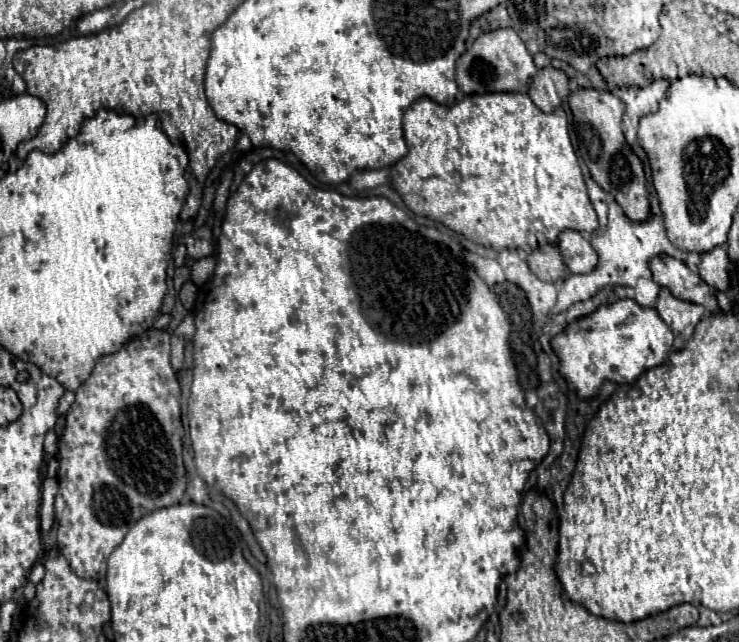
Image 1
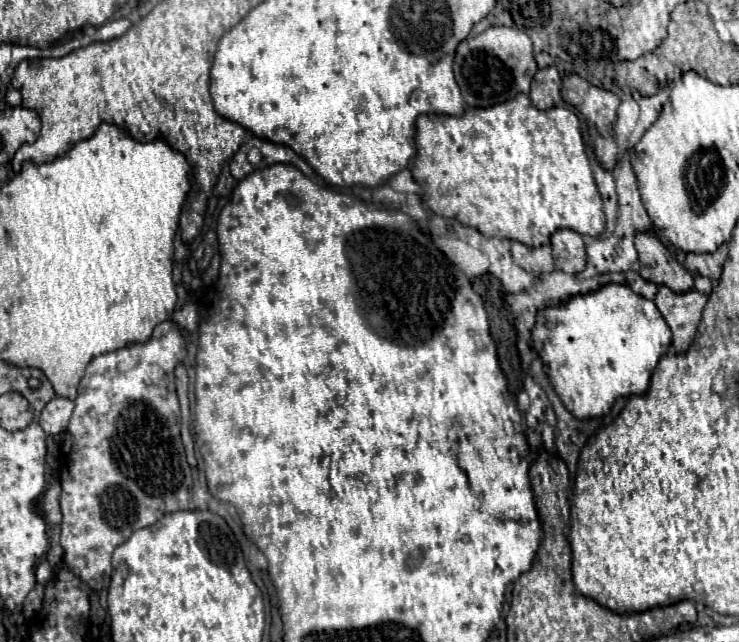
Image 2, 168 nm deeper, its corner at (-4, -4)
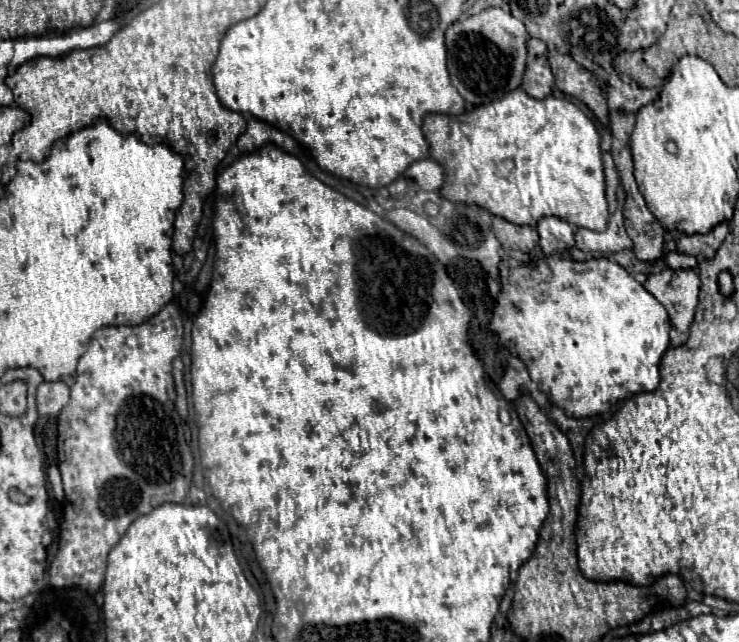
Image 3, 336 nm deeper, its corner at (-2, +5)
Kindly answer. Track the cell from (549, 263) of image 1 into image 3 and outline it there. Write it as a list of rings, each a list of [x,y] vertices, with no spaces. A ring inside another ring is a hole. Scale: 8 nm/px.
[[[492,217],[492,229],[502,247],[522,253],[532,253],[538,245],[538,233],[532,227],[526,225],[514,225],[502,217]]]

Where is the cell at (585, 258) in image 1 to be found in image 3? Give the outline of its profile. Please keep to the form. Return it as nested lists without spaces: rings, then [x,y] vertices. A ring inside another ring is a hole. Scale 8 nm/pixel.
[[[542,217],[536,225],[536,231],[540,235],[538,245],[544,255],[560,253],[574,247],[574,229],[560,217]]]

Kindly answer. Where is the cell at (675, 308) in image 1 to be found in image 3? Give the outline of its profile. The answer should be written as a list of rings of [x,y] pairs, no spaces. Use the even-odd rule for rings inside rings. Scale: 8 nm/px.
[[[666,267],[660,273],[648,275],[644,287],[666,307],[670,315],[672,323],[670,343],[674,347],[684,345],[698,305],[700,277],[696,275],[696,271],[694,269],[674,271]]]

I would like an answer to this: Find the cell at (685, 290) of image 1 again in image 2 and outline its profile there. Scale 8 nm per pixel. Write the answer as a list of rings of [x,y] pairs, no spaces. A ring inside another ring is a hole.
[[[652,234],[636,236],[636,250],[640,260],[640,276],[656,286],[668,286],[674,292],[688,292],[694,288],[694,276],[670,256],[668,248]]]

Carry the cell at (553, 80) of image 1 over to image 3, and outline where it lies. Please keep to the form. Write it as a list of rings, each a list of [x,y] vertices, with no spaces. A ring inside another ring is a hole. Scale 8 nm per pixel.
[[[542,55],[528,61],[526,73],[522,79],[522,89],[534,99],[544,99],[552,95],[552,87],[554,87],[554,75],[550,71],[548,59]]]

